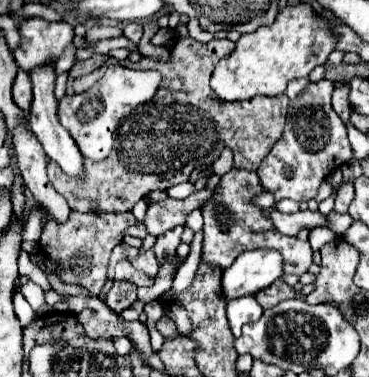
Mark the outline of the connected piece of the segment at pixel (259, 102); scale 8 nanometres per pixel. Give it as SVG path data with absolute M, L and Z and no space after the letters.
M192 37L174 39L170 59L160 61L154 57L142 57L132 63L130 59L116 61L108 59L106 65L128 65L134 69L154 69L162 75L160 91L152 103L136 109L136 117L130 117L120 127L120 145L114 147L106 161L84 161L88 167L88 179L76 183L68 179L56 163L48 163L48 179L52 187L68 201L70 209L88 211L88 203L96 199L104 213L130 211L142 197L156 189L170 189L178 183L188 181L194 167L200 163L212 165L224 147L234 153L234 167L256 171L262 159L272 151L276 141L282 137L286 125L286 109L290 99L286 95L256 97L248 101L222 101L214 95L208 81L218 59L230 55L234 43L230 39L212 39L198 43Z

